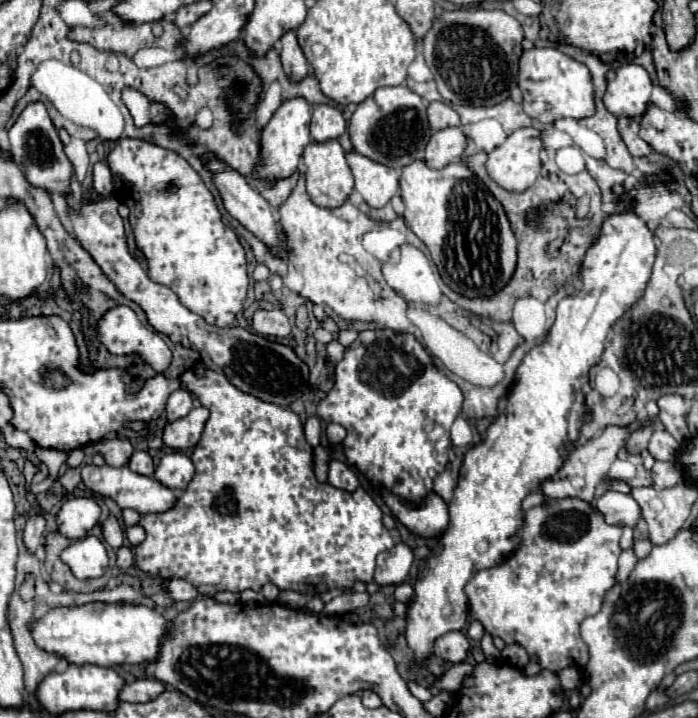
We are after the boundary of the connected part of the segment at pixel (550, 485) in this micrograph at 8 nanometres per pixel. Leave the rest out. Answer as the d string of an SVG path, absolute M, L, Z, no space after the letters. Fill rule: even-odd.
M638 417L636 421L632 421L630 425L626 427L620 427L620 425L610 425L606 427L602 433L598 433L596 437L592 437L588 443L584 443L582 447L574 449L570 453L570 459L566 459L564 467L552 475L544 485L542 485L542 491L546 497L550 499L564 499L564 497L576 497L576 499L582 499L586 503L590 503L594 499L594 493L596 493L596 487L608 477L608 471L610 471L610 465L614 463L618 451L624 447L624 443L630 439L630 435L634 431L638 431L640 427L654 427L658 423L656 417Z

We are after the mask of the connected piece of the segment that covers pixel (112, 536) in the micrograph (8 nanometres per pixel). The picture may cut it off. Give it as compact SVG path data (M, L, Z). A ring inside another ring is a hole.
M108 517L106 523L102 525L102 533L104 533L106 543L108 543L114 551L118 551L118 549L122 547L122 543L124 543L124 529L120 527L120 521L118 521L118 519Z

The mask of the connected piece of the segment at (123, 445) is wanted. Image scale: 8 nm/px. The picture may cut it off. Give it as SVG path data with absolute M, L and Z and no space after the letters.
M112 437L112 439L102 439L102 441L96 441L92 445L86 445L84 453L86 455L100 453L104 457L106 465L110 465L110 467L122 467L122 465L128 463L128 459L134 453L134 449L132 449L128 439Z

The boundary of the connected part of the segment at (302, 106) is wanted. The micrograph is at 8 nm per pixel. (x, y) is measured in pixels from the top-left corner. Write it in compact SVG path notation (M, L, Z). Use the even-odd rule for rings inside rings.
M304 97L286 99L276 109L276 113L272 115L272 119L268 121L268 125L262 131L262 165L258 167L260 177L282 179L282 177L290 177L298 169L302 147L306 147L306 143L312 141L310 117L312 117L310 103Z

